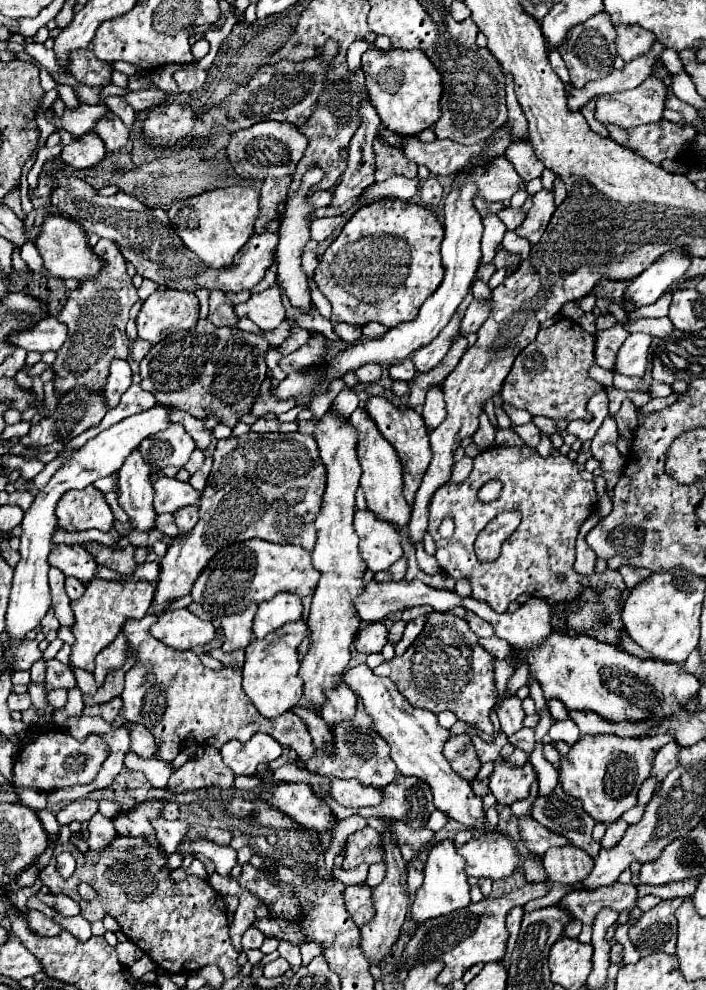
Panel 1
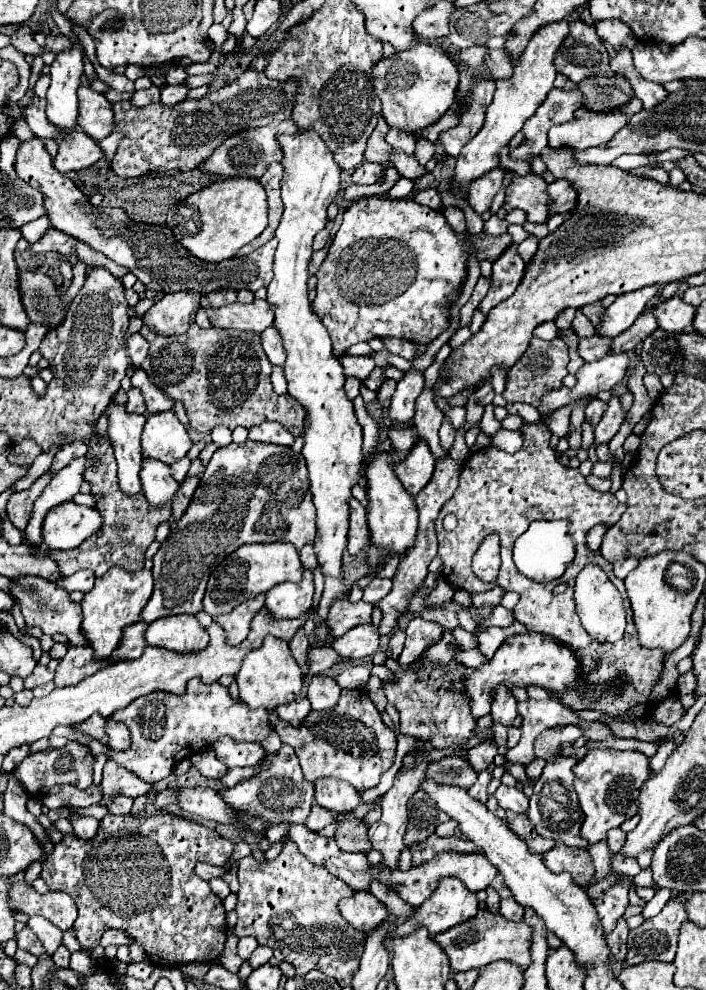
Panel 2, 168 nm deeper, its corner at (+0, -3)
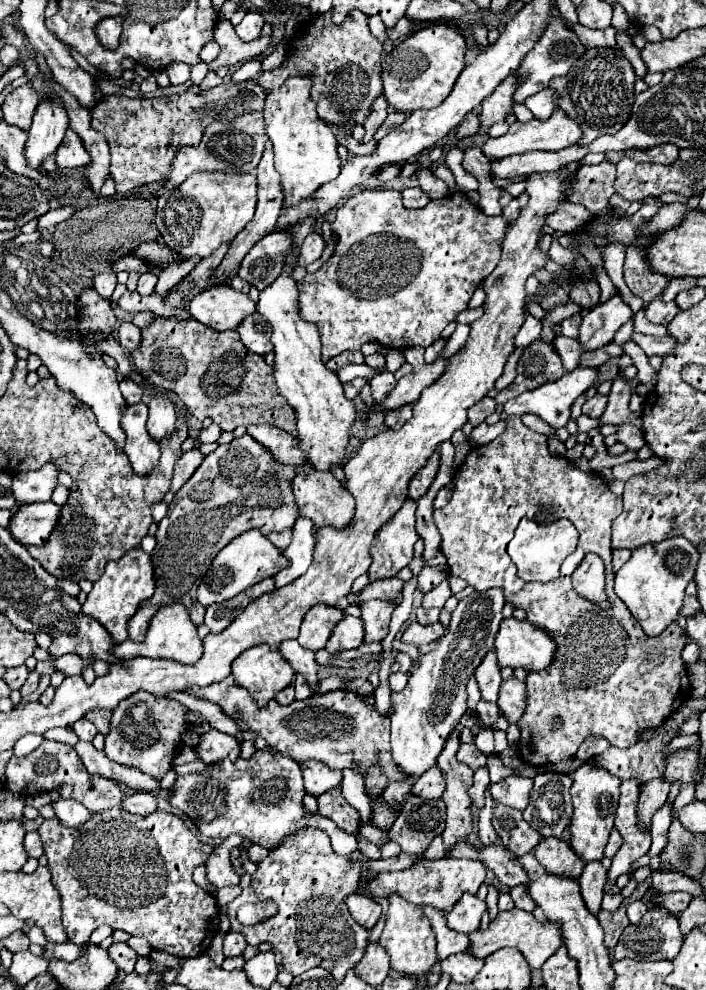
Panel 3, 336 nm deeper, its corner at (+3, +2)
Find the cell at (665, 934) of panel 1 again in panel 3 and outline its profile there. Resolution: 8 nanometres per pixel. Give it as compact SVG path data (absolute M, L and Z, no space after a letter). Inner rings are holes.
M654 907L648 909L648 913L642 917L640 923L636 925L628 925L618 941L618 945L614 947L614 959L640 959L640 961L658 961L658 959L674 959L680 951L684 935L680 933L680 923L678 919L666 911L664 907Z

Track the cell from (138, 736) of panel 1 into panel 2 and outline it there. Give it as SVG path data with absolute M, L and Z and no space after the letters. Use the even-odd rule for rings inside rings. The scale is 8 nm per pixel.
M107 720L107 738L109 738L109 746L113 750L127 750L131 744L131 734L127 730L125 724L115 722L115 720Z

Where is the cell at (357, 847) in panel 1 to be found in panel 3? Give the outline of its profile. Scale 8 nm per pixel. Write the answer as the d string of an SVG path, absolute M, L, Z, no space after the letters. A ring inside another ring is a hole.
M340 785L332 789L332 793L324 793L318 797L318 813L332 819L342 831L356 835L360 829L360 815L354 807L346 803L340 793Z

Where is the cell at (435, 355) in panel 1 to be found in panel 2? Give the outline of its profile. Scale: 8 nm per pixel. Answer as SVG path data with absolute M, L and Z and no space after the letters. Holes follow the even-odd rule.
M411 372L397 384L387 410L391 422L409 422L415 416L415 400L423 390L423 382L423 374Z

